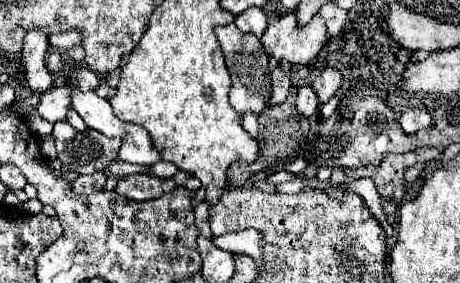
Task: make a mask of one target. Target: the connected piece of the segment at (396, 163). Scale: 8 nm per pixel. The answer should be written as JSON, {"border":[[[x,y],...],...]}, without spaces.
{"border":[[[416,148],[412,154],[390,154],[382,160],[380,166],[368,166],[368,168],[356,168],[356,178],[372,178],[374,184],[378,186],[380,198],[382,198],[382,208],[386,212],[386,218],[390,224],[394,224],[398,206],[402,204],[406,190],[404,190],[404,180],[402,174],[406,168],[414,164],[424,164],[432,162],[440,156],[438,148]]]}

